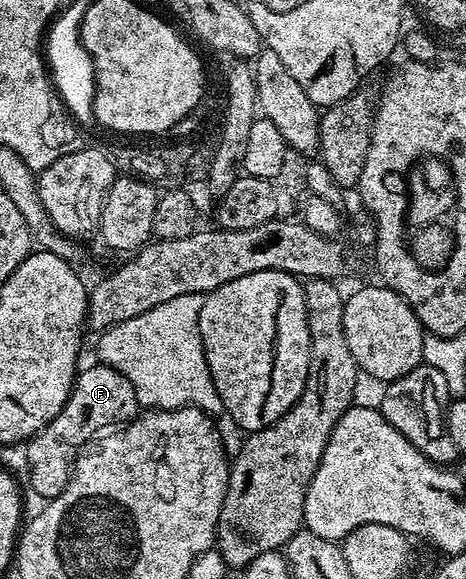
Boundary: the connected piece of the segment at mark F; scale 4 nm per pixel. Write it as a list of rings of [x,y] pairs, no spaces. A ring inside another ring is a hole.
[[[83,367],[75,375],[74,389],[60,414],[56,414],[56,418],[52,418],[52,422],[48,422],[48,426],[41,428],[35,436],[31,436],[25,445],[26,464],[30,467],[30,488],[36,495],[43,496],[43,501],[54,500],[65,490],[76,457],[101,433],[98,432],[101,428],[125,425],[139,415],[140,405],[132,382],[128,382],[128,378],[124,378],[115,368],[97,367]]]

